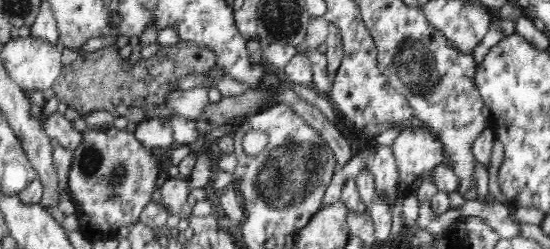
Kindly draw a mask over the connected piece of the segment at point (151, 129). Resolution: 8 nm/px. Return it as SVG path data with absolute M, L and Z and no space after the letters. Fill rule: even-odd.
M142 117L134 132L135 138L149 149L171 150L176 146L174 132L165 119Z

